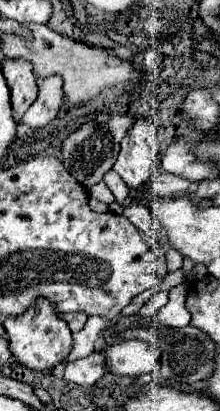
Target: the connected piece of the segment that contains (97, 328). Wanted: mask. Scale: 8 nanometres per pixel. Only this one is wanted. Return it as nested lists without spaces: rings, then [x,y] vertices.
[[[88,317],[86,325],[82,327],[82,331],[74,333],[74,345],[72,345],[72,351],[68,353],[68,357],[64,359],[64,363],[68,361],[76,361],[80,357],[86,357],[90,355],[94,349],[96,349],[96,343],[100,341],[104,329],[108,327],[110,323],[104,321],[102,317]]]

